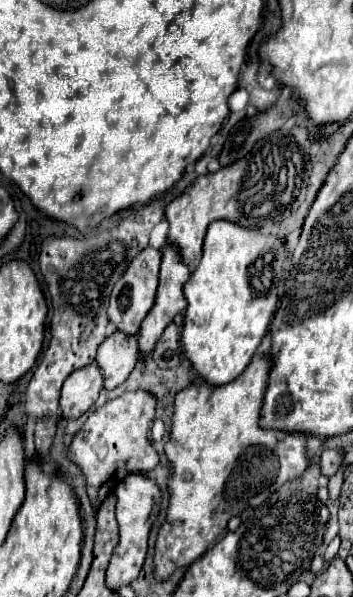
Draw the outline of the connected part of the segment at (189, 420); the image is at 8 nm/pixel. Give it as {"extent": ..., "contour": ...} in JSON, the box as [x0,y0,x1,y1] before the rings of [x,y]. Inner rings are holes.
{"extent":[154,355,308,581],"contour":[[[254,355],[250,365],[232,383],[220,387],[212,387],[206,383],[192,383],[190,387],[186,387],[176,395],[170,441],[166,443],[166,457],[172,467],[172,475],[168,479],[170,501],[166,511],[166,523],[160,525],[156,539],[156,555],[154,555],[156,581],[166,581],[172,577],[176,569],[186,569],[192,561],[196,561],[200,555],[204,555],[206,549],[210,549],[216,543],[216,539],[220,537],[220,533],[226,531],[226,525],[234,515],[242,513],[248,507],[258,507],[286,481],[300,477],[308,467],[304,451],[306,435],[258,427],[268,369],[270,369],[270,359]]]}

